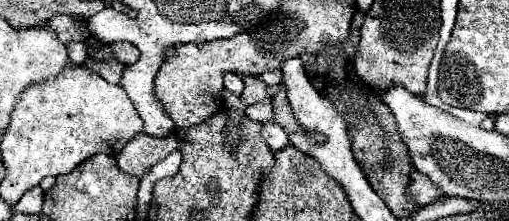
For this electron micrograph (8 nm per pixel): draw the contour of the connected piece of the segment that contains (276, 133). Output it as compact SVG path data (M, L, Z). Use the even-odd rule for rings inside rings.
M266 121L266 123L262 123L262 137L266 139L266 143L268 143L268 147L270 147L272 151L278 151L278 149L290 145L286 131L284 131L282 125L278 125L276 121Z

